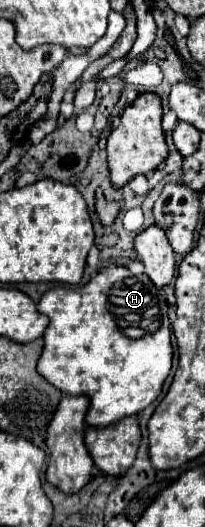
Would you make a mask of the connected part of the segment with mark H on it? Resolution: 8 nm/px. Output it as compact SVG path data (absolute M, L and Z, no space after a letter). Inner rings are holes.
M121 265L101 269L83 287L49 289L37 303L37 309L49 317L49 327L43 335L45 345L37 363L37 371L63 393L85 395L91 399L85 417L87 425L107 427L123 417L143 411L161 395L173 361L171 323L163 291L157 289L145 273L135 277L127 267Z

